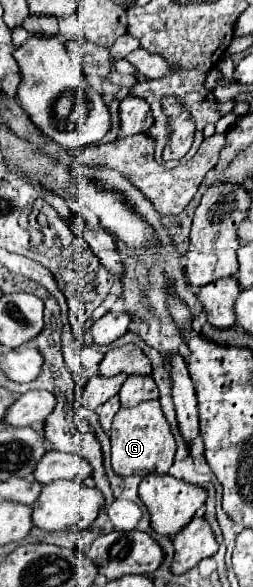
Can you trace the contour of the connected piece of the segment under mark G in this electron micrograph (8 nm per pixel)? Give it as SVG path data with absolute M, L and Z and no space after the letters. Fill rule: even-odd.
M145 400L133 408L119 408L111 426L111 464L121 476L131 474L167 474L175 458L175 436L161 412L159 400Z

